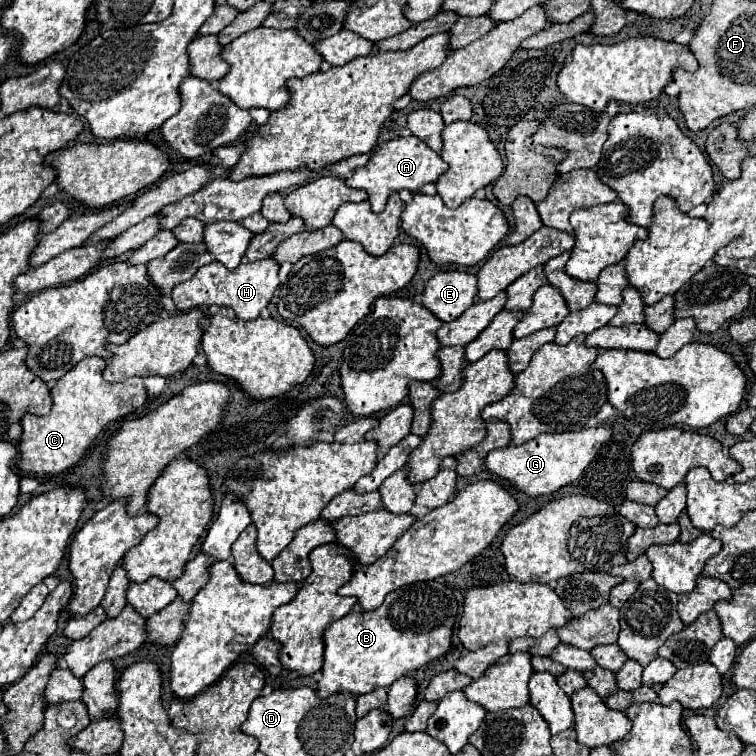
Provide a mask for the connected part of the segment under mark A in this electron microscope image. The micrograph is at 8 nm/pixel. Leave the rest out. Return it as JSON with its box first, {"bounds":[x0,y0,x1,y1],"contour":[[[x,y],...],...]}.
{"bounds":[345,135,447,213],"contour":[[[411,135],[411,137],[399,137],[399,139],[391,139],[387,143],[379,143],[371,153],[369,163],[361,169],[355,169],[353,175],[349,179],[345,179],[345,185],[367,191],[367,195],[369,195],[367,201],[371,203],[371,211],[381,213],[385,209],[387,197],[391,193],[401,191],[401,189],[417,191],[425,183],[435,183],[439,179],[439,175],[445,171],[447,171],[447,163],[435,151],[431,151],[421,139]]]}

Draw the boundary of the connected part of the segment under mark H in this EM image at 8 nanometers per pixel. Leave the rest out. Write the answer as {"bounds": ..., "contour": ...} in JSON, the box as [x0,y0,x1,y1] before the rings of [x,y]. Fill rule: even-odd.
{"bounds":[171,259,279,321],"contour":[[[263,259],[263,261],[243,261],[235,271],[229,271],[221,263],[213,261],[205,267],[201,267],[189,281],[179,283],[173,291],[171,297],[175,301],[177,311],[189,311],[193,307],[209,307],[209,305],[219,305],[219,307],[229,307],[235,311],[235,315],[243,321],[257,319],[261,309],[269,305],[269,299],[273,297],[275,289],[279,287],[279,277],[277,277],[279,265],[273,259]]]}

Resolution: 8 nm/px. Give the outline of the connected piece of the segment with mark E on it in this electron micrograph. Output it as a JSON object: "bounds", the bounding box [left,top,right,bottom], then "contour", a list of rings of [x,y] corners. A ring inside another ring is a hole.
{"bounds":[423,271,477,321],"contour":[[[443,271],[427,281],[423,307],[433,311],[441,321],[457,319],[475,303],[477,277],[463,271]]]}

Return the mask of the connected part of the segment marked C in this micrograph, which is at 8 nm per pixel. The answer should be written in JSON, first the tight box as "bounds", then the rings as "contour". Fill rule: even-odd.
{"bounds":[17,357,147,473],"contour":[[[85,357],[69,373],[65,373],[51,389],[53,409],[45,417],[25,415],[21,419],[23,435],[17,443],[19,461],[17,467],[25,473],[61,473],[77,463],[93,439],[113,421],[129,415],[141,407],[147,399],[147,391],[141,377],[129,377],[119,383],[107,383],[103,379],[105,361],[101,357]]]}

